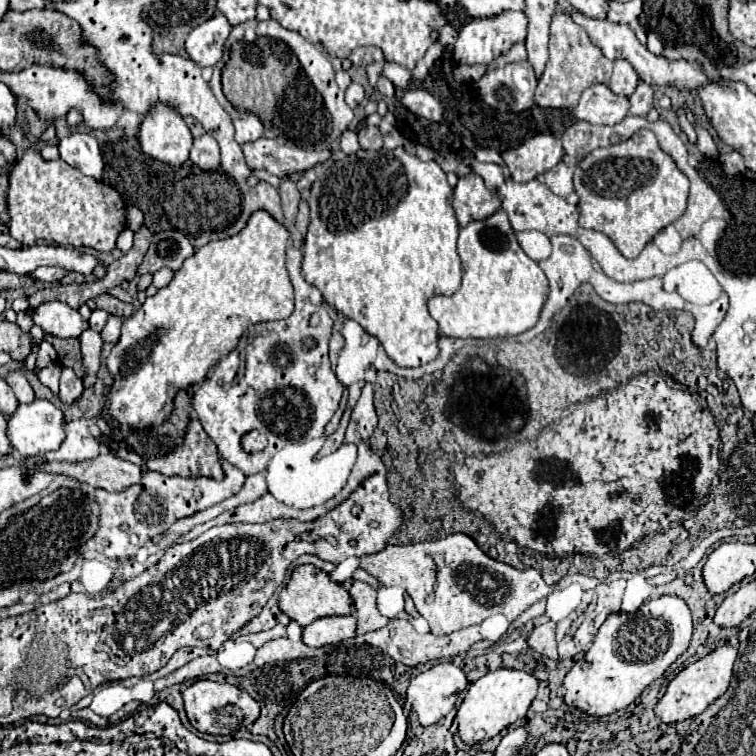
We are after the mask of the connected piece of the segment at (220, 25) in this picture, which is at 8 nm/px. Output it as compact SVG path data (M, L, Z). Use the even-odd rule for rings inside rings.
M216 13L206 23L198 25L186 39L186 53L200 67L216 65L222 59L224 43L232 31L232 25L222 13Z

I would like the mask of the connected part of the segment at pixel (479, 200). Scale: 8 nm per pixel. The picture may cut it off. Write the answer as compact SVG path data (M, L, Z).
M470 173L458 179L458 185L454 189L454 211L460 227L468 225L470 221L486 219L498 209L500 209L498 195L486 189L480 175Z

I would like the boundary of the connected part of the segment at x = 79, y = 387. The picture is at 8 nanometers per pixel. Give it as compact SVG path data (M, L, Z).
M64 367L62 377L60 377L60 399L64 403L74 403L82 395L82 391L84 391L82 379L78 379L72 369Z

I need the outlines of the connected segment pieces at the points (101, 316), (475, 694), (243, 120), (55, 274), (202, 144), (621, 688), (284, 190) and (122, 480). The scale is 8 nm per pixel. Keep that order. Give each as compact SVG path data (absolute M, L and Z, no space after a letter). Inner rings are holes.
M96 309L96 311L92 311L92 317L90 317L90 329L94 329L94 331L102 331L104 329L104 325L106 325L106 321L108 321L108 313L106 311L102 311L102 309Z
M496 669L492 673L486 673L482 679L470 685L460 709L458 709L458 733L460 739L466 745L474 745L480 741L488 741L494 735L498 735L502 729L510 727L512 723L520 721L530 703L536 697L538 681L526 673L526 671L514 671L514 669Z
M242 113L234 121L234 127L236 127L236 141L240 145L252 143L252 141L264 137L264 127L262 127L260 119L256 115L252 115L252 113Z
M40 267L40 269L34 269L30 275L38 281L60 281L66 275L66 271L60 267Z
M202 135L198 139L194 139L192 151L190 151L190 161L194 165L198 165L200 169L218 169L220 167L220 149L218 143L212 135Z
M662 595L646 601L636 613L612 613L592 647L564 677L564 703L594 717L626 709L688 649L690 637L692 615L680 597Z
M284 181L280 185L280 197L282 197L282 209L284 209L284 217L286 221L294 221L296 213L298 213L298 203L300 203L300 193L296 189L296 183L292 181Z
M102 453L96 459L82 463L44 463L42 467L48 473L64 473L78 479L90 487L100 487L106 491L124 491L130 485L140 483L142 467L124 461L112 453Z

